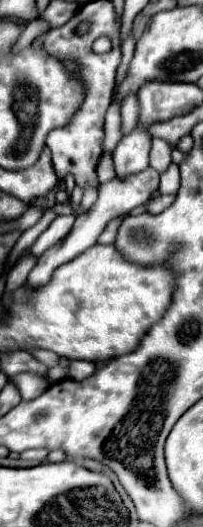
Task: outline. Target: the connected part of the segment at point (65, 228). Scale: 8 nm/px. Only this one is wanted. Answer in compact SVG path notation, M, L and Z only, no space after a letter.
M59 215L59 217L49 225L49 229L43 231L43 233L39 235L39 239L33 243L33 247L31 247L33 255L35 255L35 257L41 257L49 247L61 243L61 241L69 235L69 231L71 231L71 227L73 227L73 221L75 221L73 215Z

